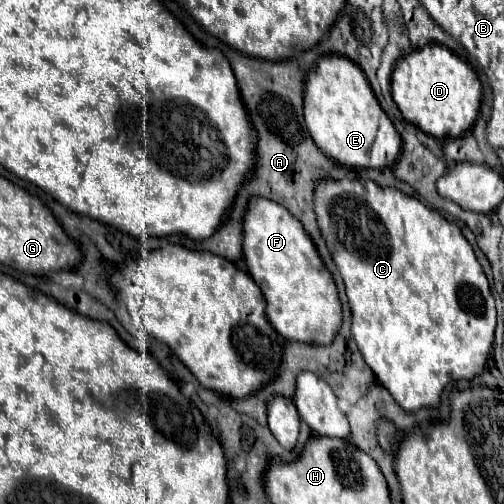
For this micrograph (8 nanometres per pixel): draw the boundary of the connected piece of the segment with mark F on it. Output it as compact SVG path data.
M256 197L244 215L244 259L268 301L268 321L288 341L330 345L342 325L342 303L332 273L302 223L278 203Z

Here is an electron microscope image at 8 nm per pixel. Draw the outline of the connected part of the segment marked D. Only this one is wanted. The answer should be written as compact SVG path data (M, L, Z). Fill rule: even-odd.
M426 45L404 55L392 73L392 97L410 123L436 139L464 135L476 121L482 101L482 85L476 71L442 45Z

